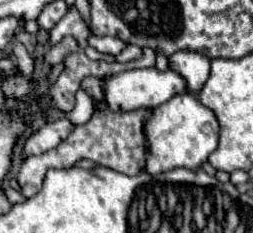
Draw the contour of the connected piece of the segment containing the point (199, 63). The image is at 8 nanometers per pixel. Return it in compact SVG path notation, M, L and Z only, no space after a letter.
M178 51L170 57L170 69L176 71L186 81L186 91L192 95L198 95L202 85L206 83L210 75L210 59L202 53L192 51Z

